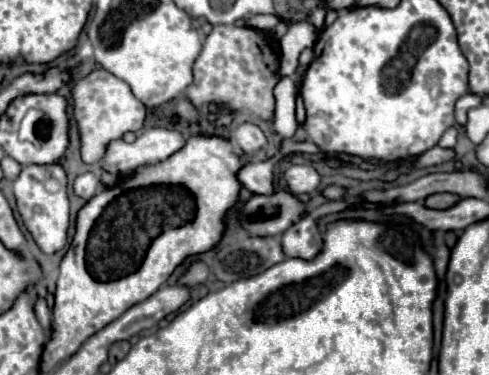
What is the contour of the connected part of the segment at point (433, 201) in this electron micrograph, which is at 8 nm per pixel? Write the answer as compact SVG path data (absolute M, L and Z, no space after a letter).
M432 194L424 200L424 206L426 208L432 208L432 210L446 210L450 206L454 206L460 198L454 196L454 194Z

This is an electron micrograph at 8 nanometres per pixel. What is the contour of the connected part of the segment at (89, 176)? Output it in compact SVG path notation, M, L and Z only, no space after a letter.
M86 172L86 174L80 174L76 180L74 180L74 192L78 196L82 196L84 200L88 200L90 196L94 196L96 192L102 190L102 178L98 174L92 174L92 172Z

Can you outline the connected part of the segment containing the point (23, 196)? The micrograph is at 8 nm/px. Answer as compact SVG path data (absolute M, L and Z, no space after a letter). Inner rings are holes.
M60 164L52 166L24 166L14 180L14 196L26 228L30 230L42 252L52 254L66 244L66 230L70 224L68 216L68 178Z

